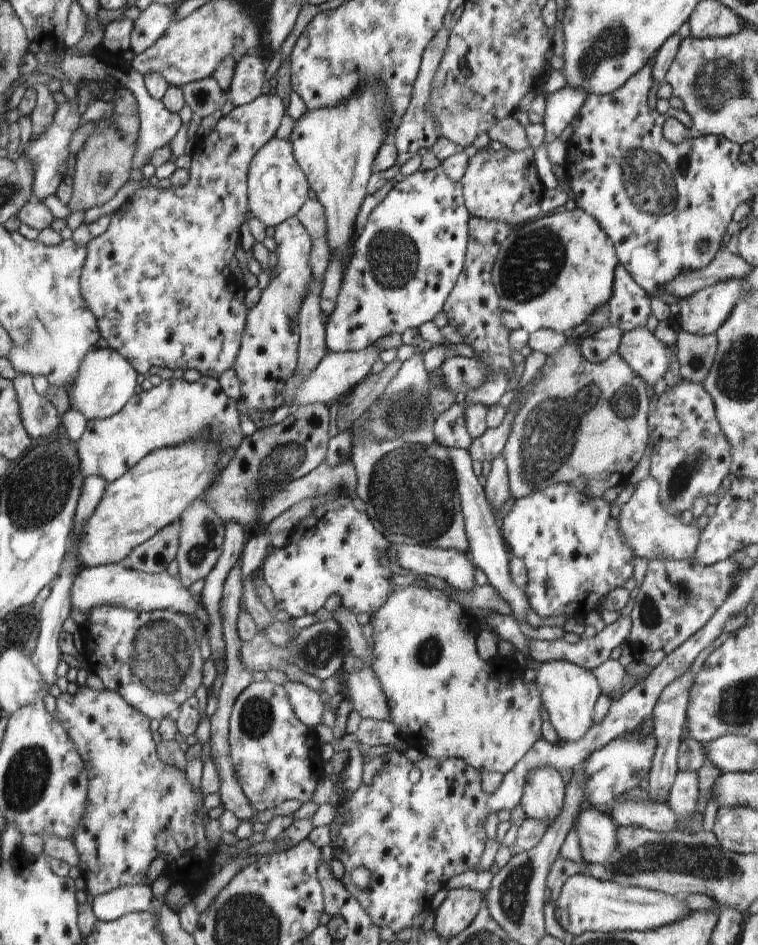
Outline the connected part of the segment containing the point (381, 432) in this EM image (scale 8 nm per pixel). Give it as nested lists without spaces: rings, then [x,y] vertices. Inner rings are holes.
[[[424,352],[415,354],[401,364],[396,376],[384,388],[385,391],[370,405],[367,410],[368,418],[357,417],[351,427],[328,440],[323,459],[326,466],[333,467],[351,459],[359,435],[367,435],[380,441],[393,441],[396,438],[424,446],[440,445],[434,437],[436,414],[430,406],[431,380],[423,365],[423,354]]]

